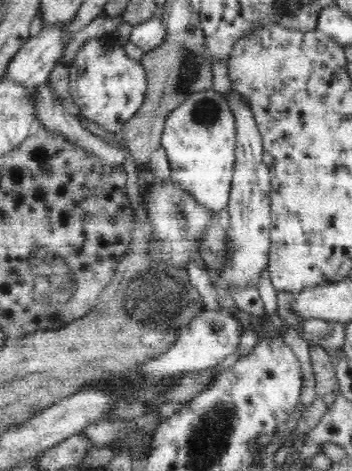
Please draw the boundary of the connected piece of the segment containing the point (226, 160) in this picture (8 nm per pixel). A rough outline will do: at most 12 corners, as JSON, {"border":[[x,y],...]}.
{"border":[[192,94],[161,133],[167,178],[218,216],[237,126],[225,95]]}

